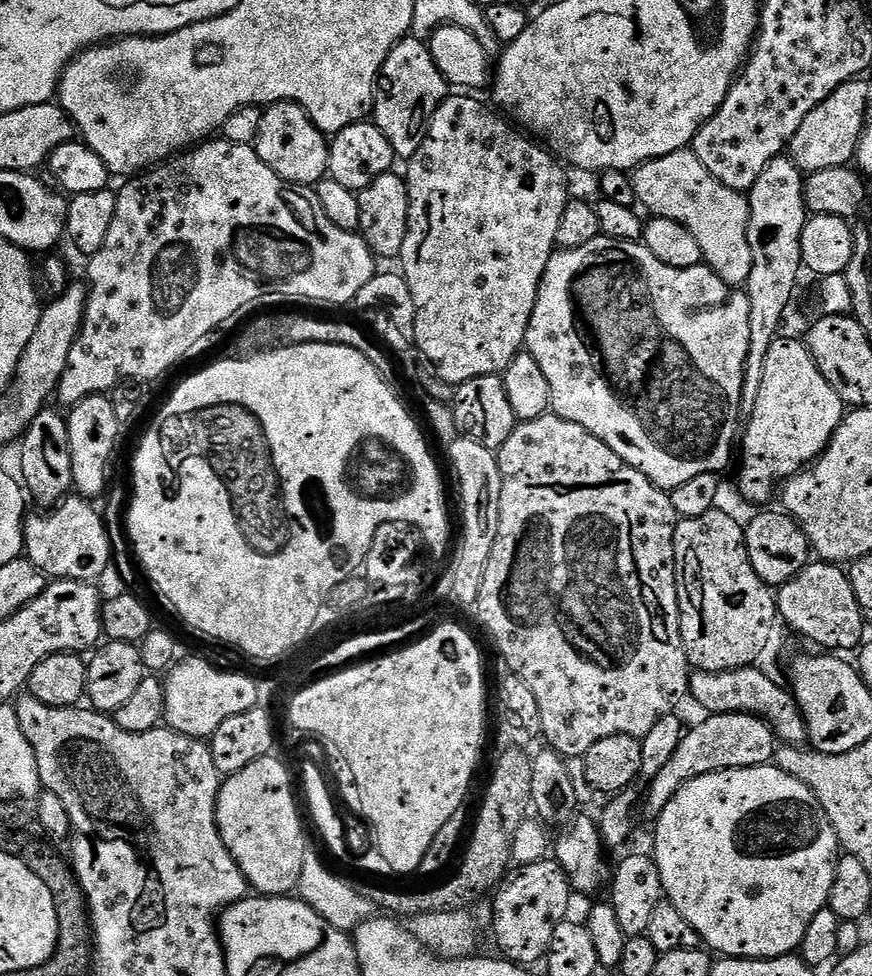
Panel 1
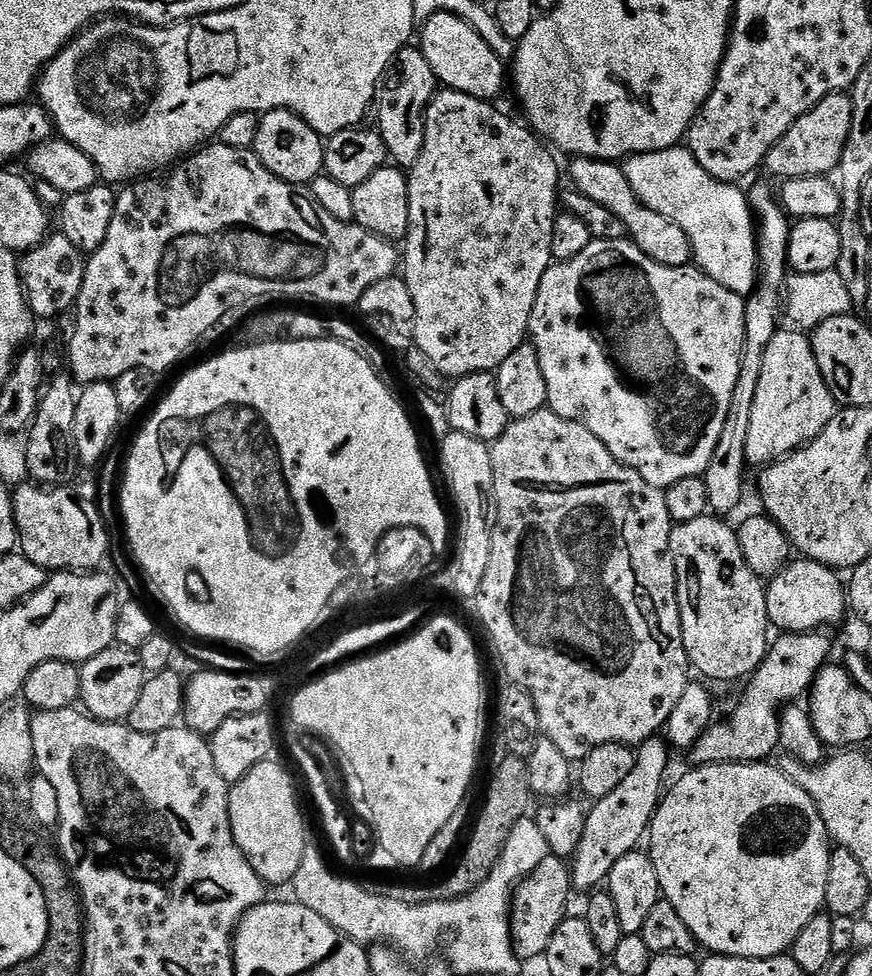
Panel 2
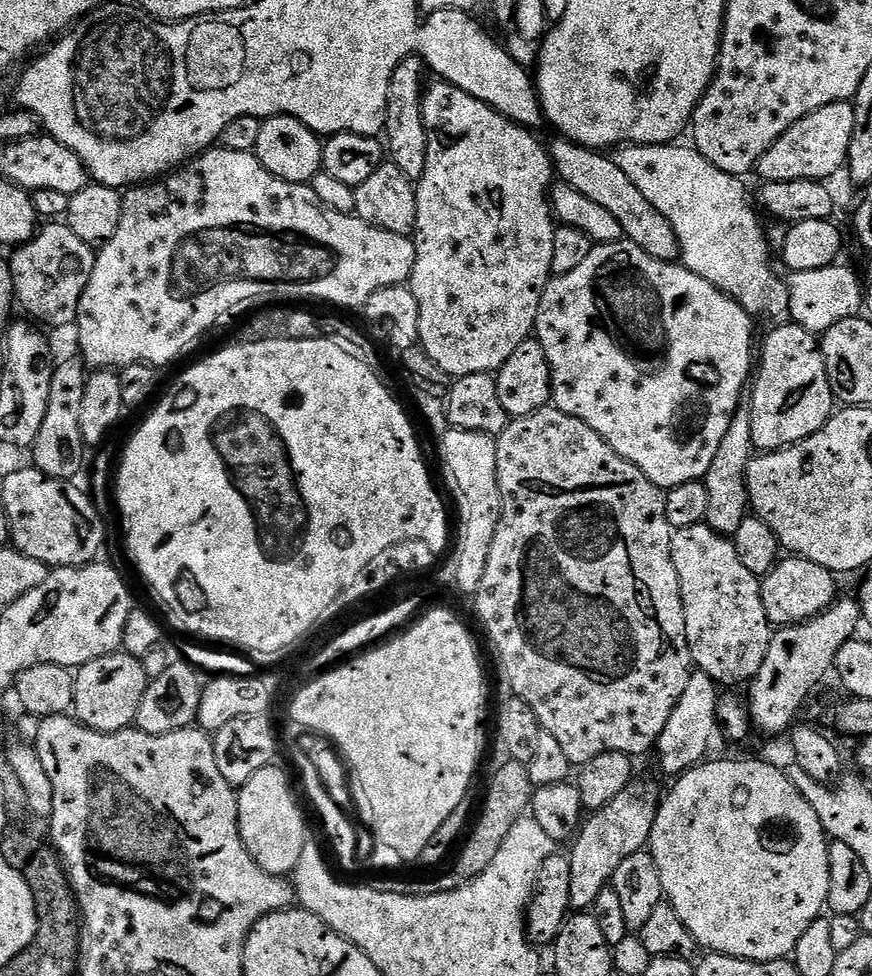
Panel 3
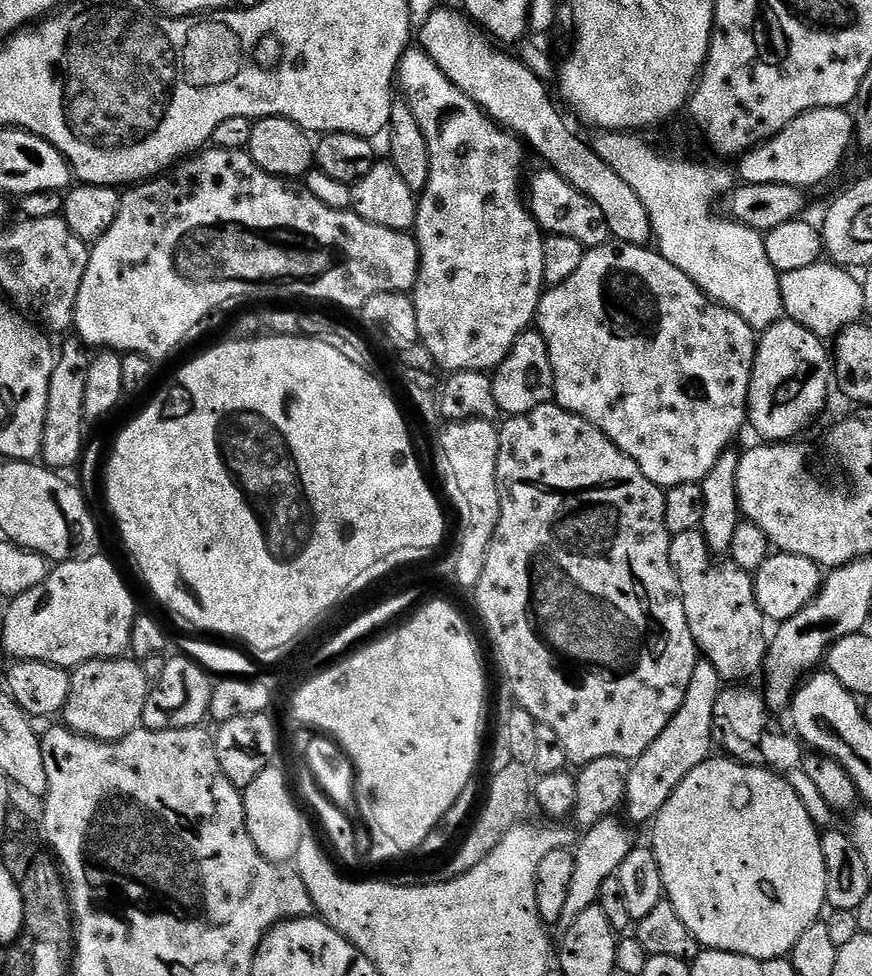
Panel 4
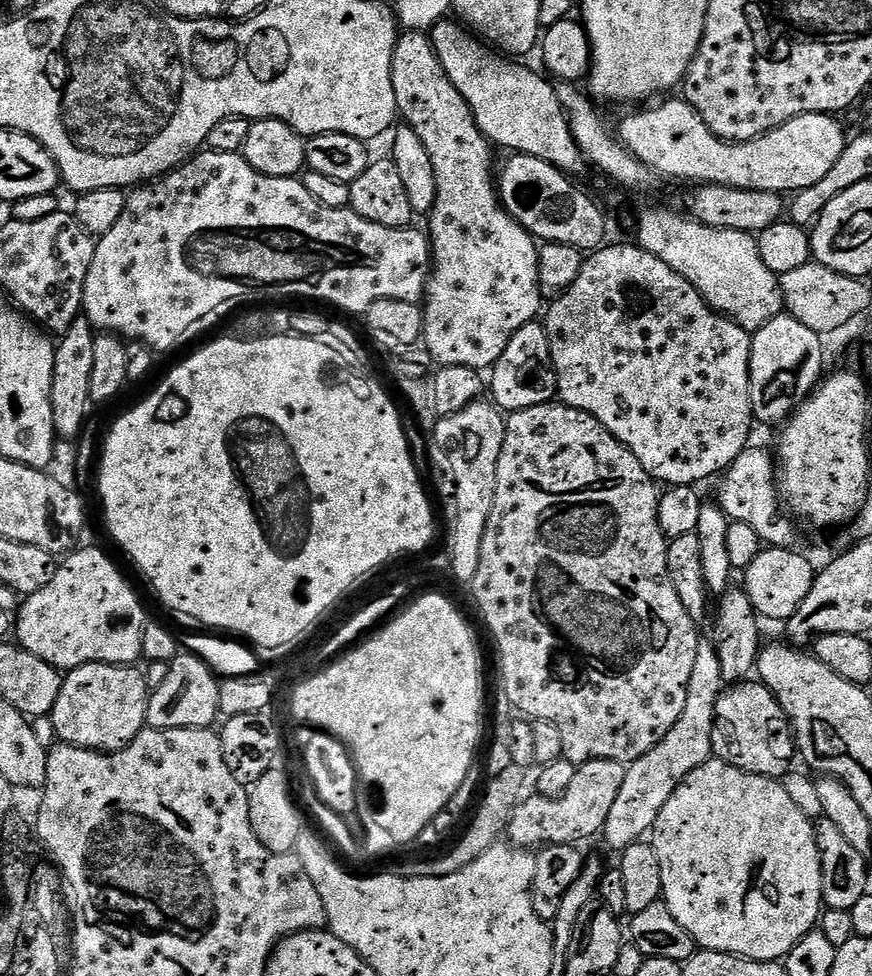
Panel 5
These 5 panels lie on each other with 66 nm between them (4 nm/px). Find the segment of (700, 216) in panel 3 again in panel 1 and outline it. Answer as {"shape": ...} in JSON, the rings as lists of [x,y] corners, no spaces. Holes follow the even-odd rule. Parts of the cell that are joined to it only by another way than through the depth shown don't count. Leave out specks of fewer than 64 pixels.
{"shape":[[[690,150],[666,154],[641,164],[631,173],[630,192],[649,208],[652,216],[670,218],[686,226],[698,242],[703,263],[717,276],[733,286],[747,285],[752,259],[748,237],[748,197],[745,193],[719,184],[714,174],[710,174],[710,170],[706,170]]]}

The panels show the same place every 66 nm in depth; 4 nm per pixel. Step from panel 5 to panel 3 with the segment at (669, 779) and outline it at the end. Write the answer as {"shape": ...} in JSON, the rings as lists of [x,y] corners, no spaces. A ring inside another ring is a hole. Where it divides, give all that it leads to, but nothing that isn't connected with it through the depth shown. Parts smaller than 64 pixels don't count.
{"shape":[[[693,671],[690,682],[686,682],[686,691],[683,692],[678,706],[674,706],[674,714],[666,721],[666,730],[658,738],[654,749],[654,756],[660,759],[660,768],[671,778],[679,777],[696,767],[709,755],[708,743],[712,735],[717,735],[716,703],[718,699],[718,686],[706,673]]]}

